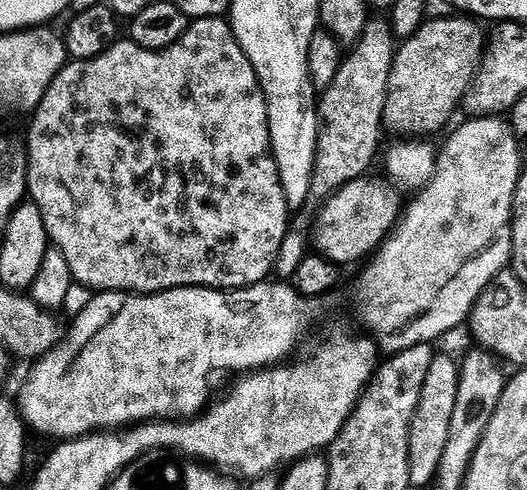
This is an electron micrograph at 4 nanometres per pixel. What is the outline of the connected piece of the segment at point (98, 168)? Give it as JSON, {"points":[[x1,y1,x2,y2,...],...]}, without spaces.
{"points":[[226,18,194,20,187,32,164,51,141,49,133,42,120,41,101,53,101,57,68,62,53,85,49,85,29,123,31,128,27,131,25,142,27,195,30,202,41,209,48,240,65,255,78,286,95,293,126,291,141,295,155,295,158,291,172,291,178,287,213,287,220,291,234,291,262,283,274,272,281,241,285,241,289,230,289,208,278,175,277,161,271,151,267,102,257,81,257,73,253,73,253,65,249,65,249,57,245,57]]}

